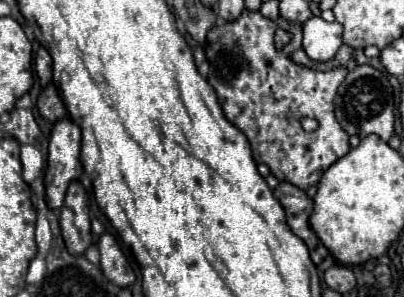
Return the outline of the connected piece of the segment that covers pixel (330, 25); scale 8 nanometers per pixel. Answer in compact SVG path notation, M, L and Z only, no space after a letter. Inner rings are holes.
M312 16L304 22L304 52L316 62L328 62L342 46L342 24Z

